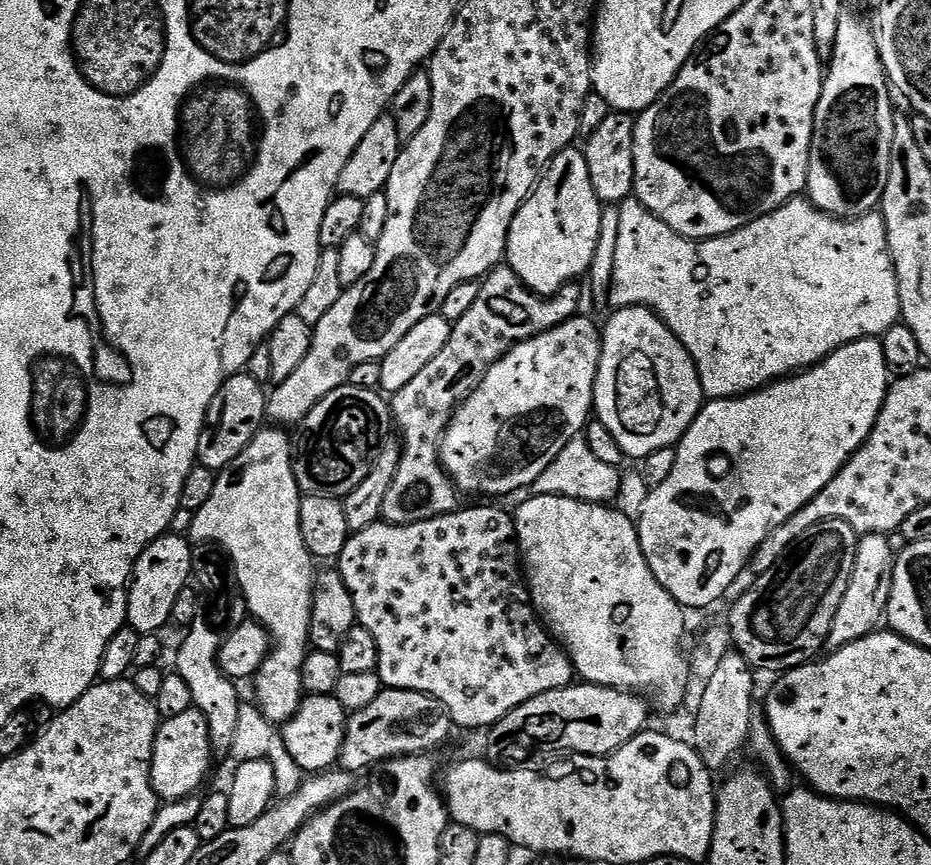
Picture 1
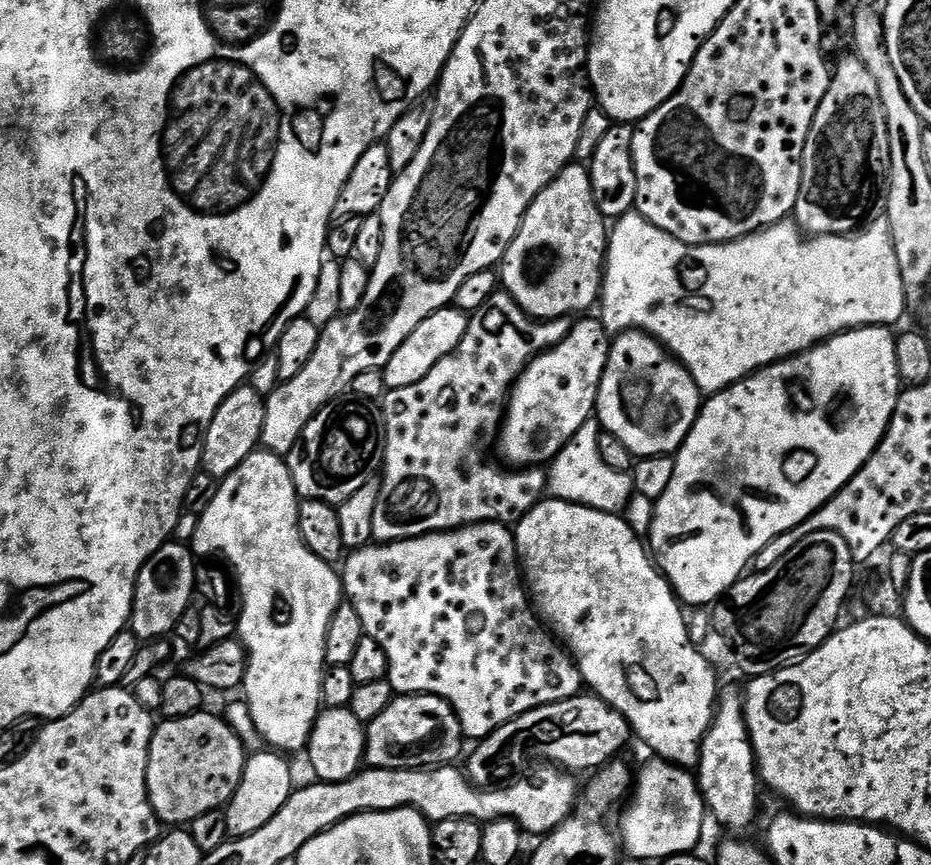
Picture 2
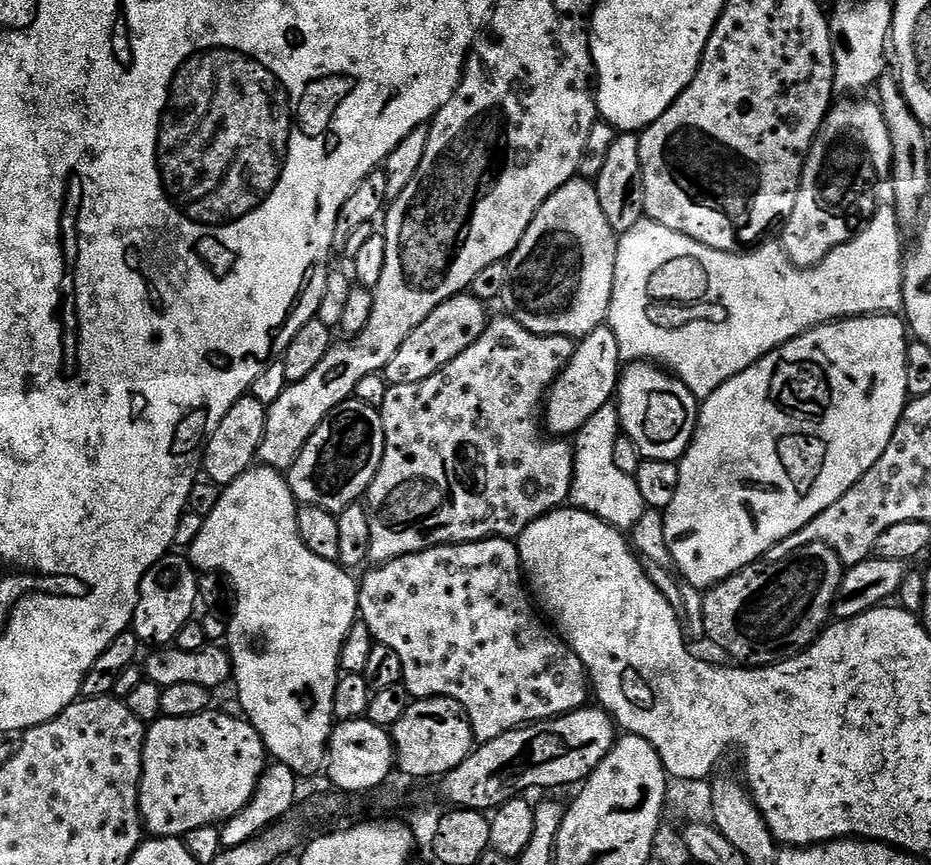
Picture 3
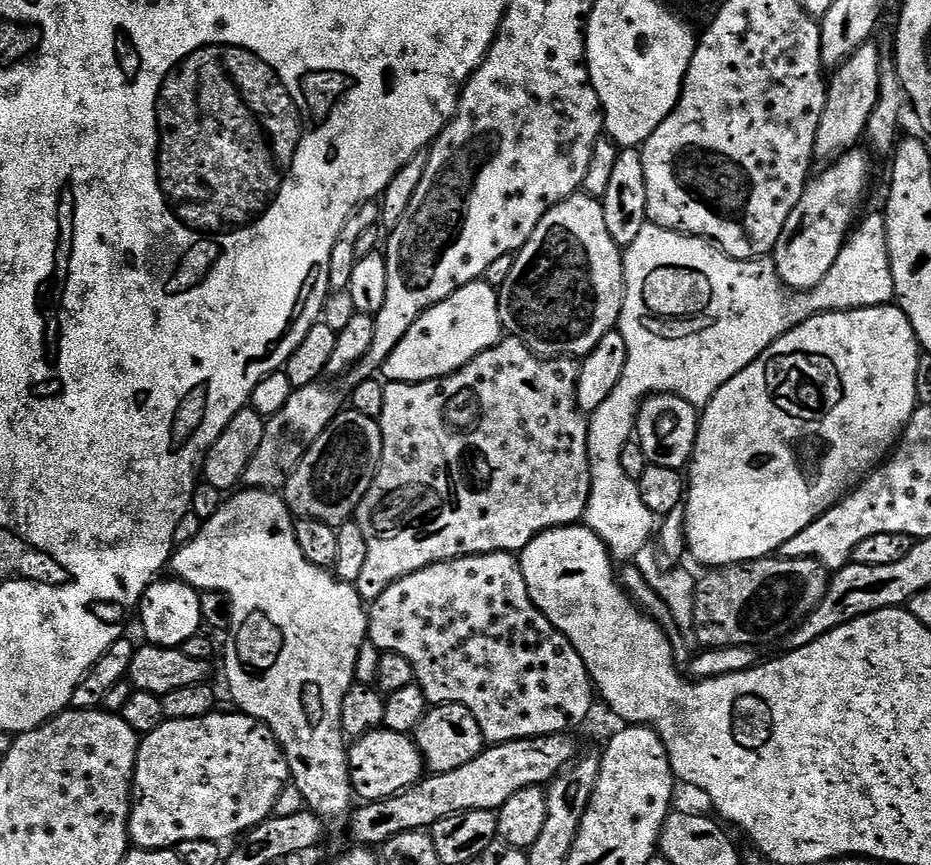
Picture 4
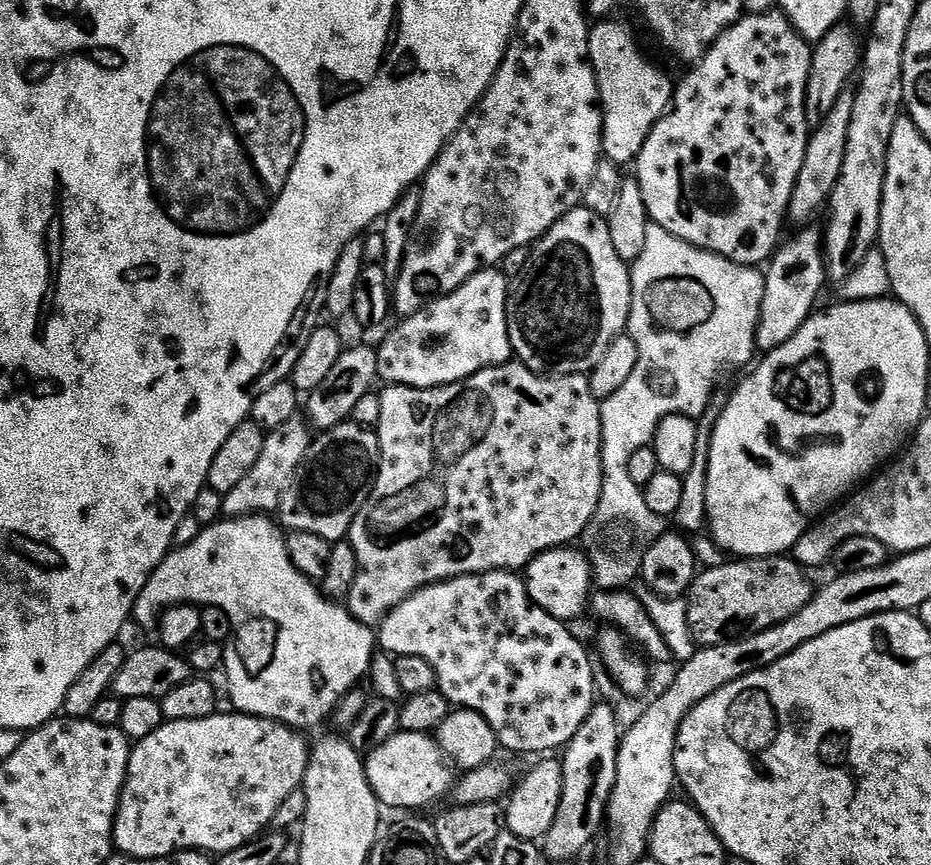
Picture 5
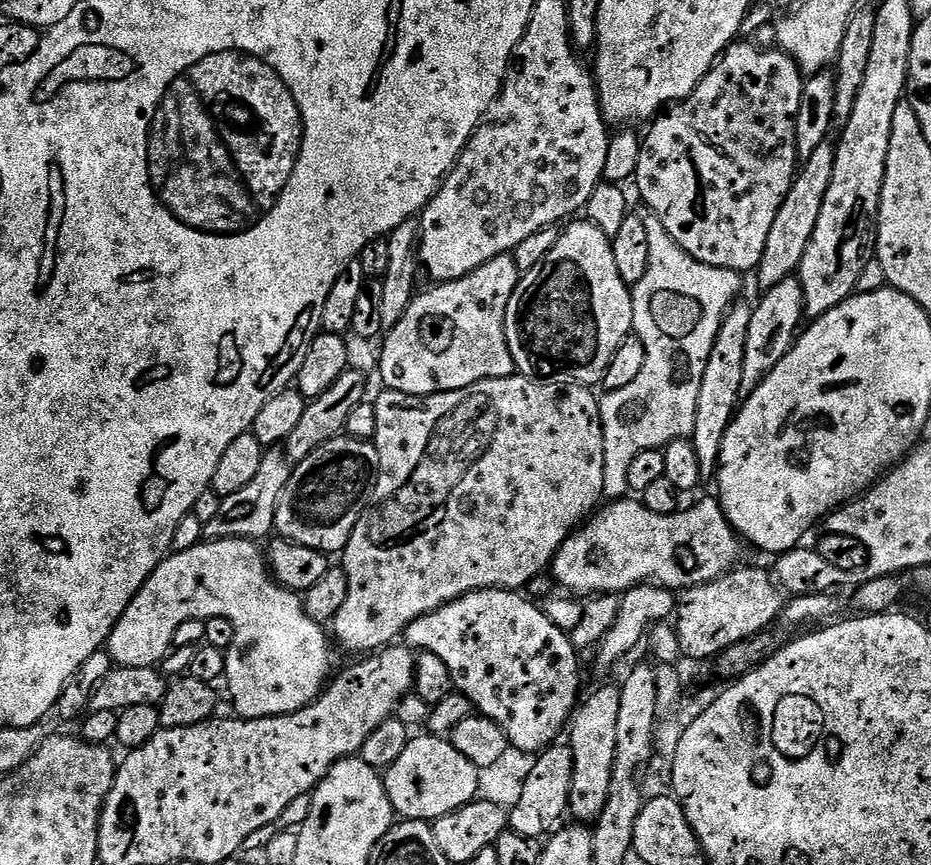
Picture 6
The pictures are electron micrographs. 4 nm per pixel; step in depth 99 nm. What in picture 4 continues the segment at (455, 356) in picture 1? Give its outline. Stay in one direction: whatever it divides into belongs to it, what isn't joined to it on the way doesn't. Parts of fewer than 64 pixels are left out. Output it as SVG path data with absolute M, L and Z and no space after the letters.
M502 338L490 350L486 350L482 354L478 354L466 366L462 366L456 372L452 372L449 376L443 376L437 380L427 380L426 382L418 382L417 384L394 384L391 382L384 384L384 397L382 398L382 414L378 417L380 421L380 429L382 430L382 458L380 465L376 471L374 482L370 486L370 490L362 498L359 508L354 513L356 523L362 526L362 534L366 537L366 562L362 566L362 574L358 574L355 582L355 589L359 592L360 597L366 602L374 601L378 598L378 594L382 594L382 590L386 590L386 586L390 586L394 582L398 582L398 578L406 578L406 574L414 574L418 570L422 570L431 564L438 562L446 562L447 560L457 560L463 556L481 556L482 554L490 554L491 552L510 552L519 554L521 550L528 545L539 532L545 532L551 528L561 528L567 524L578 524L583 521L584 511L588 505L590 498L590 454L588 453L588 416L581 412L576 404L576 387L578 386L578 378L580 377L580 364L572 358L545 358L537 356L535 352L531 352L521 340L515 338Z

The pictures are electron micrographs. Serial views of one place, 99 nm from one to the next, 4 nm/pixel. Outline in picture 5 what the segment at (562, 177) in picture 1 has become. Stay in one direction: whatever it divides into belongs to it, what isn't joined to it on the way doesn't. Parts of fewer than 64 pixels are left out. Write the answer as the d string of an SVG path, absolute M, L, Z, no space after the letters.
M583 206L572 208L546 234L540 237L530 248L530 262L522 266L522 270L511 281L508 290L508 301L506 302L506 322L508 323L508 333L512 343L512 351L515 359L524 364L532 372L540 376L583 376L591 374L602 362L602 354L610 350L614 338L625 335L628 327L628 315L632 309L632 274L629 265L622 258L618 258L618 253L614 251L614 242L610 238L610 226L605 217L594 214L589 208Z

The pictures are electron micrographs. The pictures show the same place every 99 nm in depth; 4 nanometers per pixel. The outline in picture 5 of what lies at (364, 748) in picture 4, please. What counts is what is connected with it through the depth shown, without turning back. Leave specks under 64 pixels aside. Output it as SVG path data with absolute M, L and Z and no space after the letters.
M399 730L386 742L382 742L382 746L378 746L378 750L367 753L364 760L366 778L374 790L376 799L385 809L424 808L427 804L434 803L439 796L447 797L451 793L454 783L454 775L452 776L451 771L453 772L453 769L450 767L449 761L444 759L444 753L440 751L440 747L431 735Z

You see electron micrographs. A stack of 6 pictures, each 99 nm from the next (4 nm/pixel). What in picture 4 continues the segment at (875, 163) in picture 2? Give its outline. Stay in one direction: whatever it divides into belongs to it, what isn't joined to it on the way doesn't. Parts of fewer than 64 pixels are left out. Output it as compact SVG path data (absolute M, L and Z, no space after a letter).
M860 151L843 152L839 158L821 171L824 172L821 176L813 175L804 188L798 206L790 214L790 218L786 218L786 226L778 238L776 248L770 253L770 259L776 265L785 288L793 292L809 292L814 286L818 286L818 282L822 282L822 278L826 278L826 274L830 274L830 266L834 266L838 254L843 250L849 236L857 227L858 221L865 211L864 199L868 196L869 153Z

